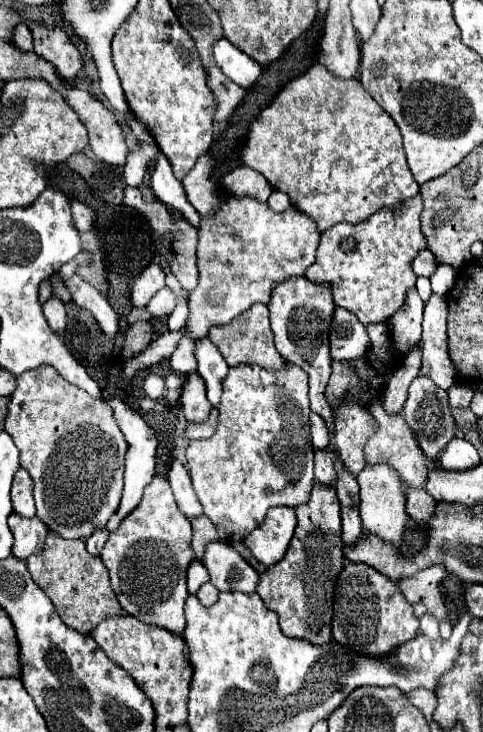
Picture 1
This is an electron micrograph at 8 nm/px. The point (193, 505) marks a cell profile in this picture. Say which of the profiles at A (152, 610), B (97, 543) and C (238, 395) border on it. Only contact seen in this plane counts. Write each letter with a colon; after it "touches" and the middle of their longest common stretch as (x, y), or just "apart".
A: touches (175, 500)
B: apart
C: touches (194, 490)

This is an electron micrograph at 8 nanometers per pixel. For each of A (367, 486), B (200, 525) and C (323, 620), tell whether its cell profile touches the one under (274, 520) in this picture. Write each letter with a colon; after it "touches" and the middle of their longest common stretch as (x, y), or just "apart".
A: apart
B: apart
C: touches (289, 541)

